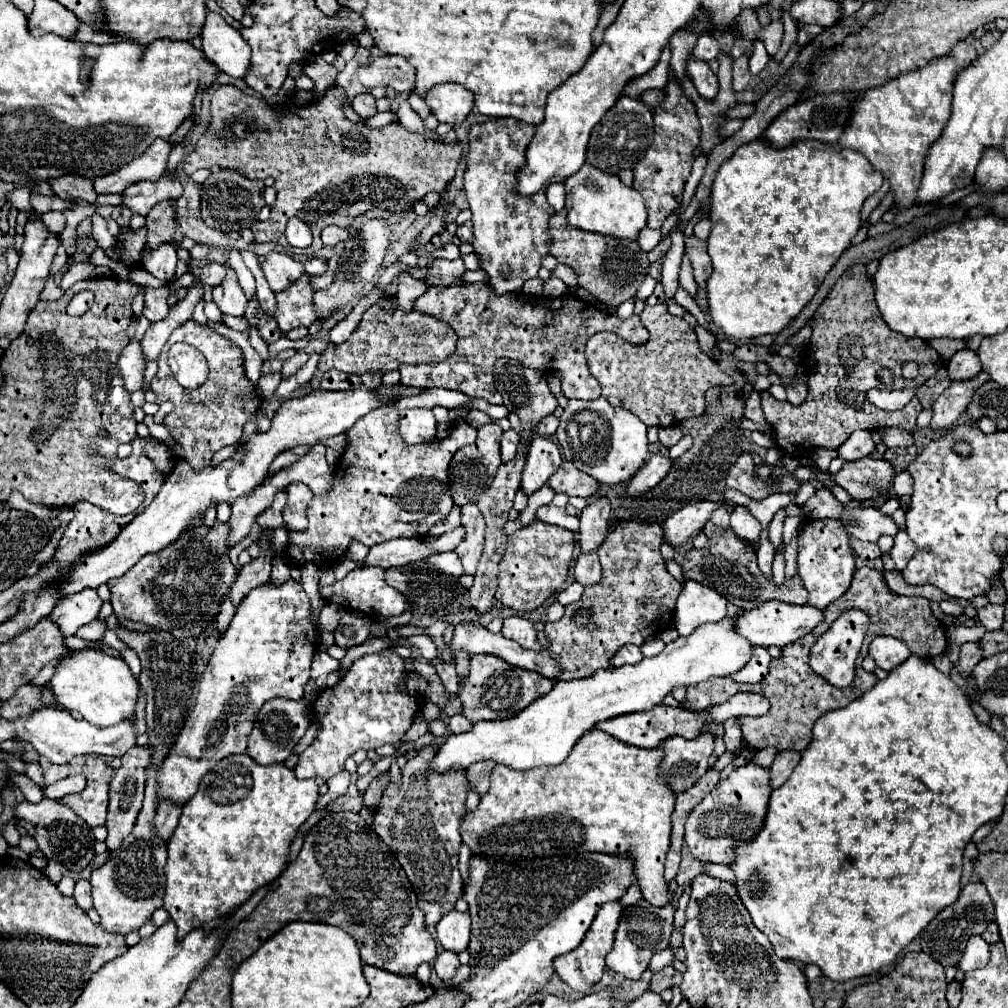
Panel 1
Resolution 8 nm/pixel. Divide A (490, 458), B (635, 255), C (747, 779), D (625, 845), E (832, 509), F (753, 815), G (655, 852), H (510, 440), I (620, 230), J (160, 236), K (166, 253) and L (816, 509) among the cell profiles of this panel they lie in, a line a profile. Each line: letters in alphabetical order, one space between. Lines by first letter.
A
B
C F
D G
E L
H
I
J
K

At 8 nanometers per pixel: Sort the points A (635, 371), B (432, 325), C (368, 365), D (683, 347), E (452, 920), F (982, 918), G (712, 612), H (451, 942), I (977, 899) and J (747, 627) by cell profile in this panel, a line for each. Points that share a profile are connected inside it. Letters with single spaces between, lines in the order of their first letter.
A D
B C
E H
F I
G
J

